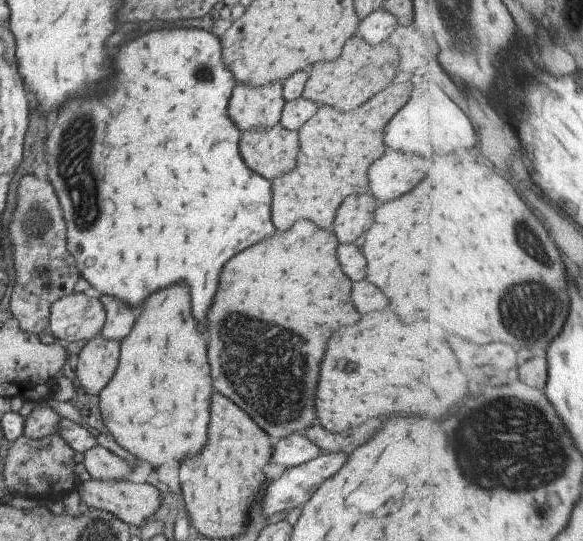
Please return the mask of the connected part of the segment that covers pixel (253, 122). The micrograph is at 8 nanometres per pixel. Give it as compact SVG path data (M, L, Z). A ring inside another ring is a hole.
M281 81L263 86L234 83L227 116L237 124L239 130L269 128L279 122L283 108Z

